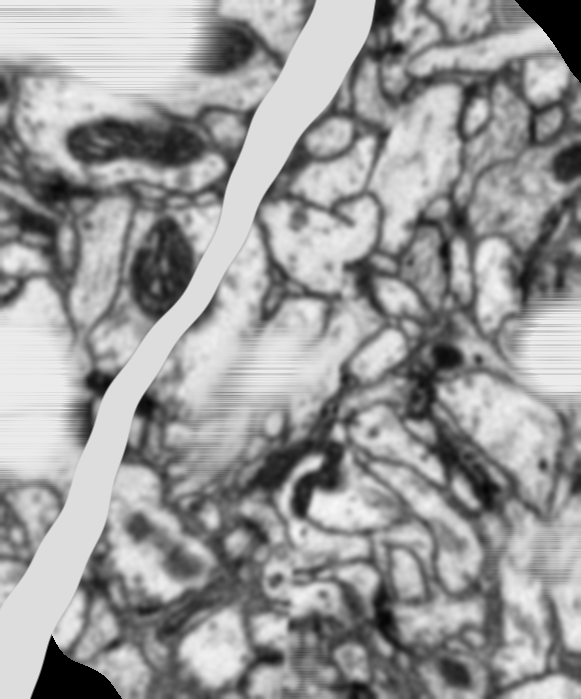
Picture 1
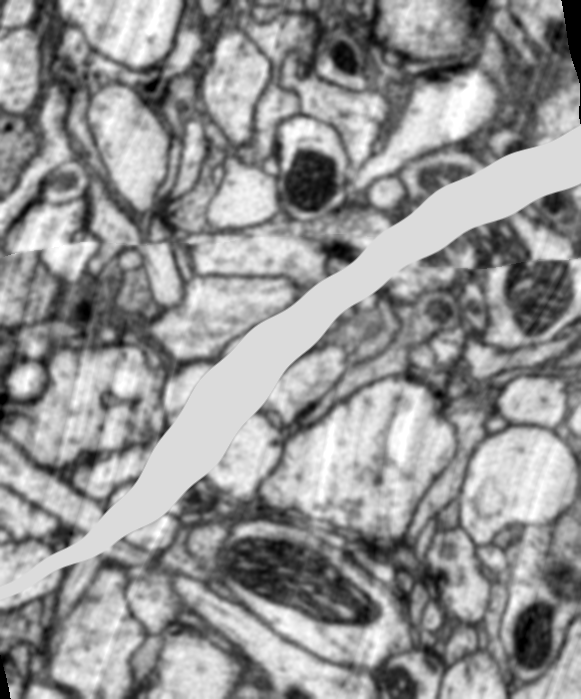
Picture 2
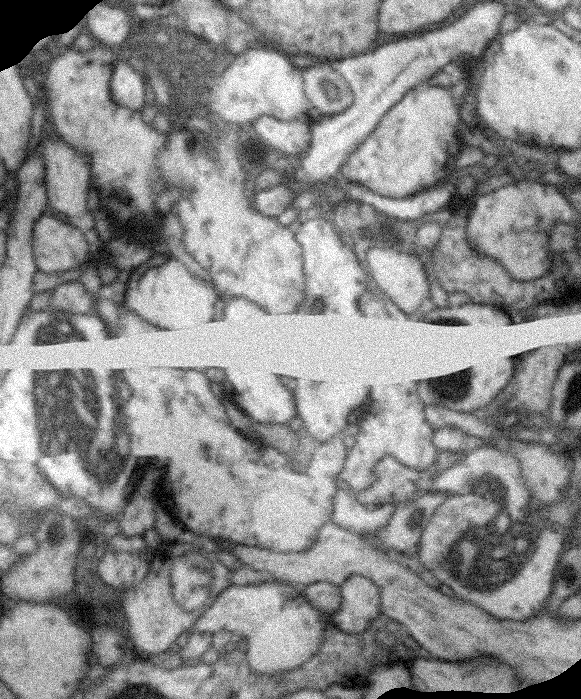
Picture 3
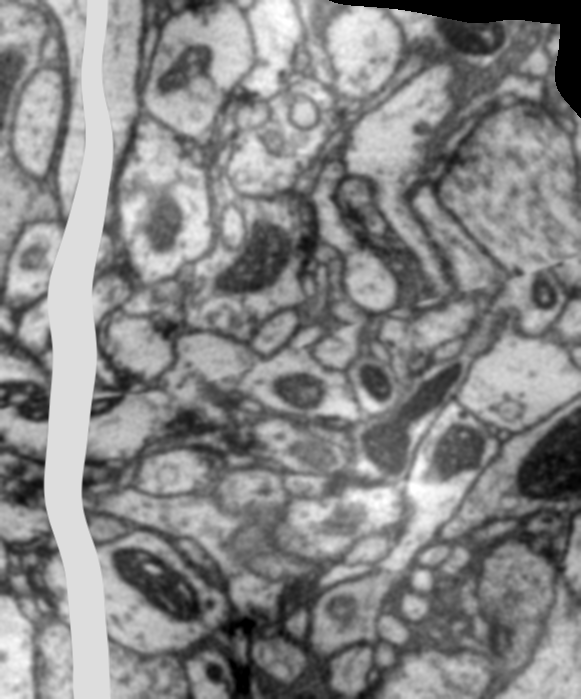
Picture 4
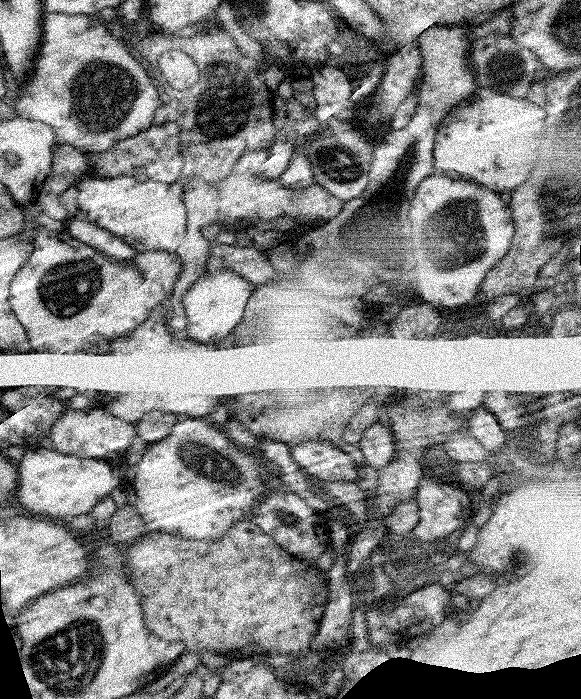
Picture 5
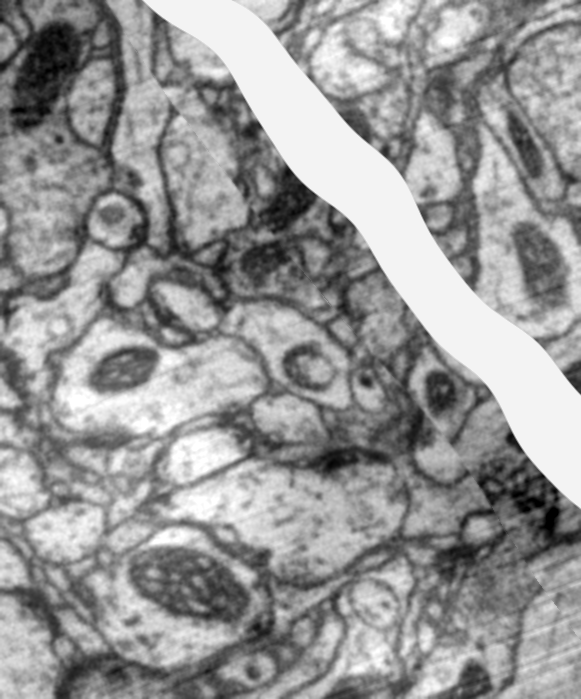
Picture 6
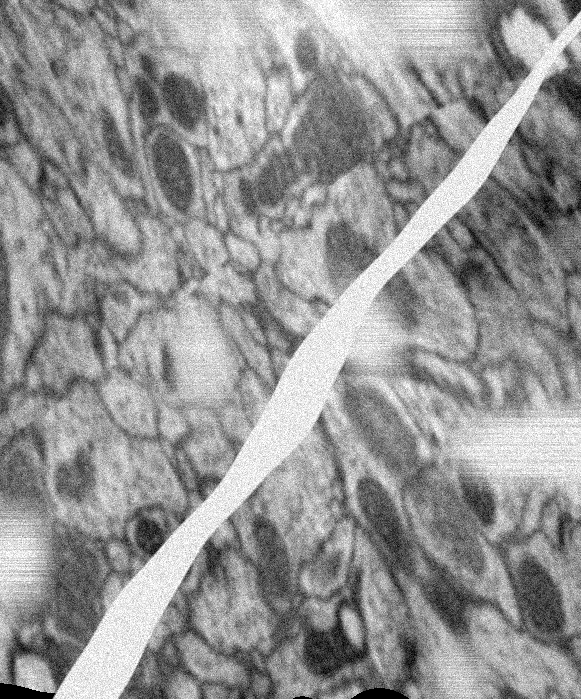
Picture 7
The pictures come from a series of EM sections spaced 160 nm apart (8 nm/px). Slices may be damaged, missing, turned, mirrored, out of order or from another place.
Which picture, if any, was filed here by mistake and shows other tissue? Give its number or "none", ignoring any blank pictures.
7

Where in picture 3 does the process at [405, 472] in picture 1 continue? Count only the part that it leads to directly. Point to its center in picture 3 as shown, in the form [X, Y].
[511, 226]

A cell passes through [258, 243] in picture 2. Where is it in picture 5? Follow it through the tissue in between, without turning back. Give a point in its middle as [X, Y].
[244, 200]

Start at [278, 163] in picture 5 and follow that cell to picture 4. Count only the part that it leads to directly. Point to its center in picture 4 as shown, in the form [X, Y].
[274, 335]

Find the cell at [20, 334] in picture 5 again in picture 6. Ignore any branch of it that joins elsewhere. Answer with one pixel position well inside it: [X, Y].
[31, 332]

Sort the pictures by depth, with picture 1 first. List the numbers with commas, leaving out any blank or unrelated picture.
1, 2, 3, 6, 4, 5

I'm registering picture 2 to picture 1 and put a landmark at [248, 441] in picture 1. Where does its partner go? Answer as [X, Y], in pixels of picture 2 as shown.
[394, 309]

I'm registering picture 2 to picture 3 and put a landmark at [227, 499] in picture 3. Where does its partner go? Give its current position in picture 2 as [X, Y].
[386, 488]

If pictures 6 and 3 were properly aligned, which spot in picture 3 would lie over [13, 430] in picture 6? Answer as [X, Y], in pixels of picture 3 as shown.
[112, 126]

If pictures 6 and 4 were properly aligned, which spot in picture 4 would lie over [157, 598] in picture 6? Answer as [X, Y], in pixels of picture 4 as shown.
[145, 603]

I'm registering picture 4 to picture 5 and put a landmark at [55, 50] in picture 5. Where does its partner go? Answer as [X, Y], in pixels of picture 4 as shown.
[133, 148]

